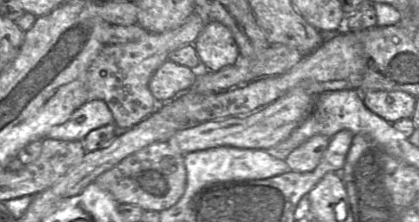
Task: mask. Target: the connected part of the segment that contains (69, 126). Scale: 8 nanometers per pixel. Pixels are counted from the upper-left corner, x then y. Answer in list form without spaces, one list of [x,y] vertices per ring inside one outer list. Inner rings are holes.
[[[91,100],[75,110],[64,122],[54,126],[48,138],[64,141],[83,141],[92,130],[113,124],[113,115],[102,100]]]

